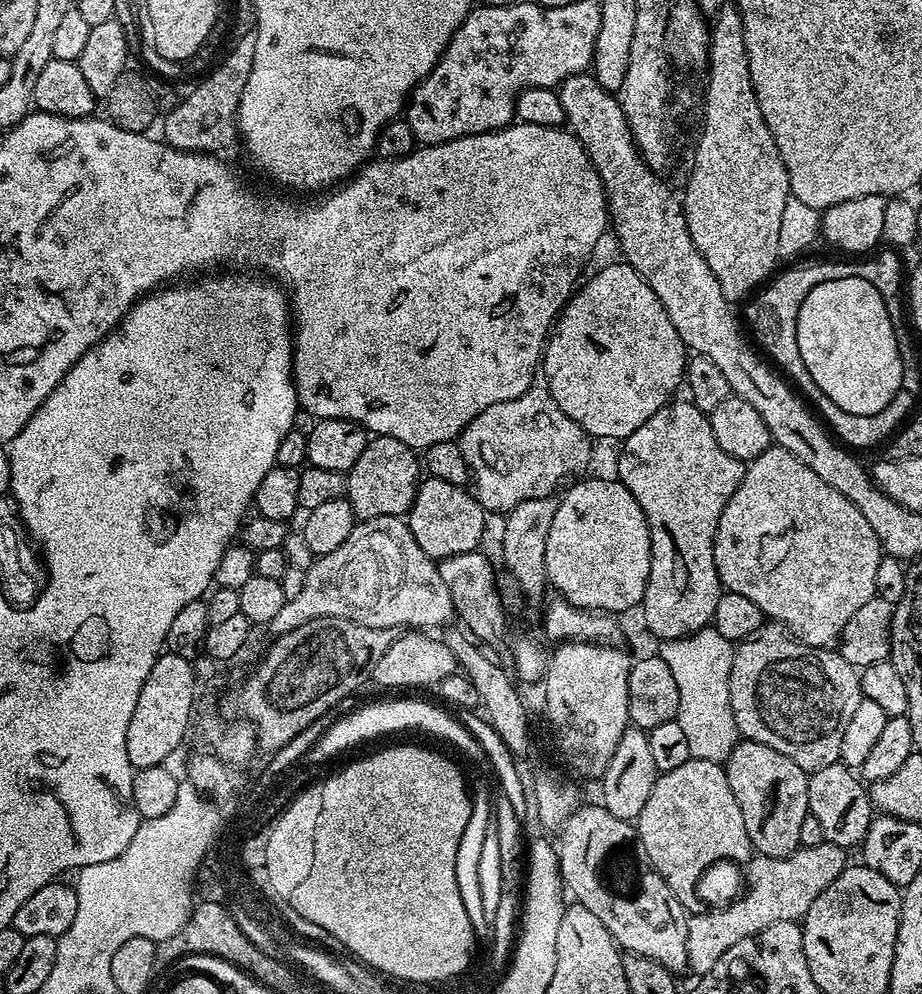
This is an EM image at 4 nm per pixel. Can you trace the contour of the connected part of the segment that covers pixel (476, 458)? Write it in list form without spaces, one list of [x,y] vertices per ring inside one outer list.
[[[533,386],[526,394],[510,402],[498,402],[487,410],[482,410],[478,418],[474,418],[464,427],[458,437],[458,443],[469,469],[473,473],[480,472],[474,495],[480,501],[481,508],[489,513],[507,514],[515,504],[520,504],[523,500],[535,500],[538,496],[551,497],[552,491],[563,480],[571,481],[579,477],[579,472],[592,460],[593,441],[588,433],[582,430],[582,426],[578,426],[578,422],[574,422],[574,418],[562,414],[562,408],[558,406],[558,402],[554,402],[554,398],[544,386]]]

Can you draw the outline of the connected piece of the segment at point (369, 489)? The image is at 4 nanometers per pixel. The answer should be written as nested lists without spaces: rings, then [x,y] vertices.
[[[376,436],[368,445],[360,448],[358,462],[354,462],[352,471],[347,473],[346,499],[352,505],[353,513],[361,521],[372,520],[376,516],[403,517],[411,509],[412,501],[416,498],[416,475],[419,472],[422,472],[422,468],[413,449],[398,442],[398,438]]]

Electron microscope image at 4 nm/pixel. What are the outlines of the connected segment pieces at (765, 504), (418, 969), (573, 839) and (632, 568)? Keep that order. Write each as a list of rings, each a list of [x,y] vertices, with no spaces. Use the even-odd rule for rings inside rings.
[[[770,446],[765,452],[758,454],[758,458],[747,461],[742,482],[738,486],[738,490],[734,490],[734,494],[728,499],[728,505],[720,515],[712,553],[716,559],[716,573],[720,575],[720,583],[727,591],[737,592],[750,598],[750,602],[757,604],[765,617],[783,624],[788,632],[801,643],[808,644],[810,647],[835,649],[846,622],[850,622],[850,618],[854,618],[854,610],[858,610],[858,606],[866,606],[866,602],[870,602],[870,598],[876,595],[874,577],[878,575],[878,562],[882,555],[882,549],[874,530],[870,530],[870,522],[866,522],[866,518],[862,518],[862,514],[858,510],[858,506],[854,506],[854,502],[850,502],[845,496],[838,494],[838,490],[834,490],[834,486],[826,486],[826,482],[822,482],[822,478],[818,478],[818,474],[814,474],[814,470],[810,470],[810,466],[798,462],[798,458],[794,458],[794,454],[790,454],[790,450]]]
[[[396,744],[365,760],[356,760],[346,765],[337,776],[332,774],[327,779],[328,792],[324,792],[324,812],[320,812],[320,832],[316,832],[316,868],[312,868],[312,876],[300,884],[300,892],[296,892],[296,904],[291,911],[306,918],[306,922],[314,922],[314,926],[322,926],[322,930],[334,934],[334,938],[342,942],[345,950],[349,953],[352,951],[358,959],[365,960],[372,970],[385,977],[389,977],[392,972],[400,972],[410,978],[444,978],[447,972],[455,971],[458,964],[465,961],[466,928],[469,925],[466,909],[460,904],[454,874],[458,842],[470,818],[472,806],[470,788],[464,785],[464,776],[459,766],[447,760],[440,752],[419,748],[416,744]]]
[[[584,804],[567,816],[558,835],[560,878],[571,899],[598,917],[625,953],[650,958],[673,974],[685,971],[689,913],[674,898],[674,890],[666,886],[662,874],[652,869],[646,850],[634,846],[635,825],[616,818],[602,804]]]
[[[584,480],[573,483],[568,493],[556,506],[556,513],[546,542],[547,579],[560,591],[559,595],[575,608],[599,610],[604,614],[624,612],[641,603],[648,587],[652,565],[652,540],[648,537],[648,519],[630,490],[612,480]]]

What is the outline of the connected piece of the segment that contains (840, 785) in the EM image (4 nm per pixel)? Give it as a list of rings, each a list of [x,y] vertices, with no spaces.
[[[837,762],[830,766],[822,766],[822,770],[811,773],[808,777],[808,786],[808,810],[822,825],[825,841],[845,850],[851,850],[855,844],[856,847],[863,845],[864,835],[874,819],[872,798],[865,781],[853,769]]]

